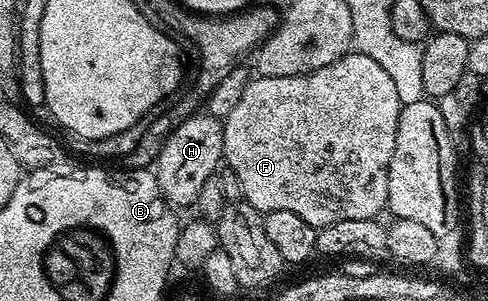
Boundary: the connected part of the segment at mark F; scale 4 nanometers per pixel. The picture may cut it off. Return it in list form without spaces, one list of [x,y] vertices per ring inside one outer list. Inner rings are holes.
[[[347,53],[337,59],[332,65],[321,67],[309,75],[293,75],[292,77],[254,77],[244,89],[244,97],[236,104],[236,109],[228,113],[222,124],[222,153],[225,166],[234,170],[238,183],[242,186],[241,198],[250,203],[260,213],[289,209],[291,213],[300,213],[308,225],[316,228],[327,227],[336,221],[349,219],[372,219],[381,216],[381,211],[387,206],[388,169],[392,161],[392,149],[396,145],[396,129],[403,104],[396,97],[396,85],[392,85],[392,77],[372,61],[372,57],[361,53]]]

